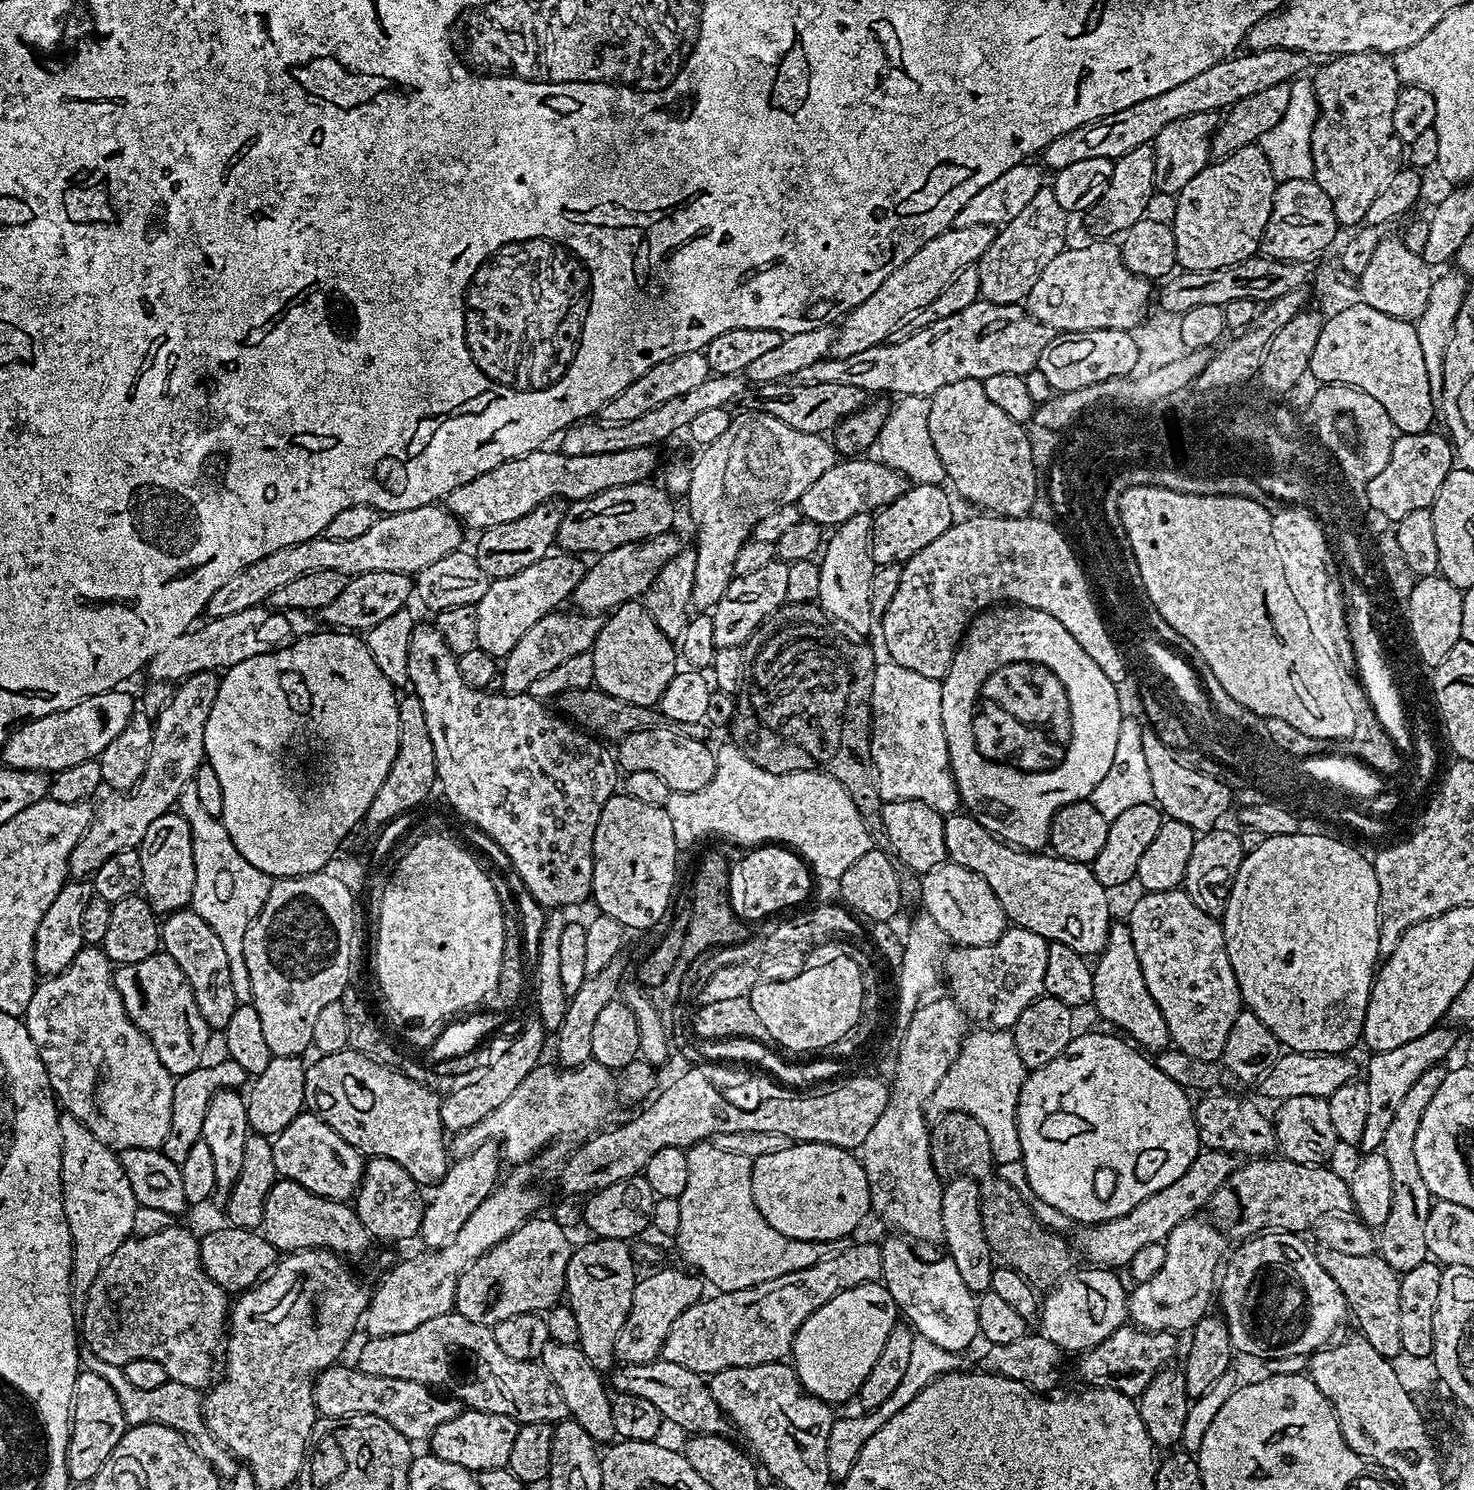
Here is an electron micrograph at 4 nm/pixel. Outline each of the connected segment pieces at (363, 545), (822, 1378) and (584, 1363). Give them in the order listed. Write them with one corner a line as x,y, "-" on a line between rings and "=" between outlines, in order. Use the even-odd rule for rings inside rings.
439,503
418,506
418,510
390,512
381,515
370,531
351,542
334,542
334,538
321,534
314,540
298,542
294,546
274,550
274,554
266,554
266,558
246,566
221,588
214,590
214,598
210,598
206,612
209,617
215,618
263,605
274,590
286,586
286,582
294,582
294,578
302,578
302,574
314,574
314,570
338,570
349,578
370,574
374,570
417,574
457,551
463,545
460,544
464,540
463,531
460,517
=
883,1283
859,1284
857,1288
846,1290
826,1306
822,1306
798,1330
796,1341
792,1344
791,1359
794,1361
796,1376
800,1380
800,1386
810,1396
815,1396
817,1401
824,1400
848,1400
860,1391
860,1381
870,1374
870,1366
882,1354
882,1346
886,1346
886,1338
890,1330
898,1323
898,1309
=
550,1342
546,1350
542,1350
539,1363
543,1364
546,1374
552,1379
552,1385
556,1387
562,1404
568,1407
567,1415
576,1420
578,1426
586,1430
586,1434
590,1434
592,1441
600,1446
615,1441
617,1434
612,1413
613,1397
608,1396
605,1377
594,1366
590,1366
590,1358
582,1354
580,1347
575,1344
562,1346

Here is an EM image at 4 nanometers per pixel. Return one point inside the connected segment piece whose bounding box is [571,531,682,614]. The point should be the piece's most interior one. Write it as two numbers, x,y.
622,575

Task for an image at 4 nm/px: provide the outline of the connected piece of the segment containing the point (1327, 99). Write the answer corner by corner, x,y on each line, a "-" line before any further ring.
1355,52
1345,56
1333,56
1325,59
1321,64
1324,65
1316,73
1311,73
1310,76
1312,89
1316,95
1317,110
1312,131
1312,176
1317,186
1322,190
1322,194
1326,194
1326,198
1330,198
1330,206
1334,210
1337,225
1356,224
1355,226
1360,226
1364,224
1366,210
1370,210
1374,198
1378,198
1378,190
1382,190
1382,186
1386,186
1386,182
1390,182
1390,178
1394,178
1394,174
1402,167
1402,145
1398,134
1394,134
1394,105
1398,103
1398,94
1402,85
1396,73
1395,63
1383,52

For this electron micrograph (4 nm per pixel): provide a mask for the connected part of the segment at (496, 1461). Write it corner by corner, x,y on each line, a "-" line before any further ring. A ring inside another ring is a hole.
460,1410
454,1418
444,1420
434,1429
430,1437
430,1452
431,1455
442,1458
442,1462
454,1462
454,1466
462,1466
474,1473
487,1468
503,1468
510,1458
517,1427
515,1420
505,1416

